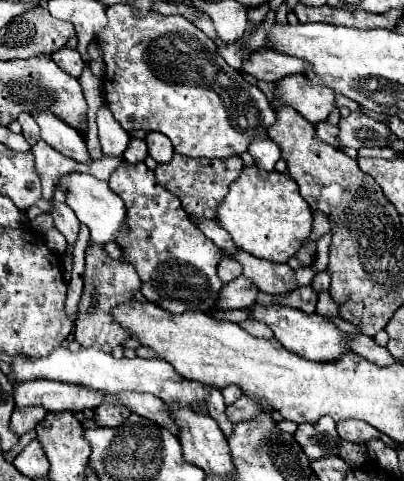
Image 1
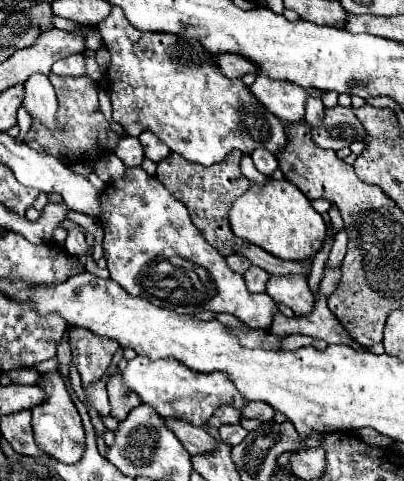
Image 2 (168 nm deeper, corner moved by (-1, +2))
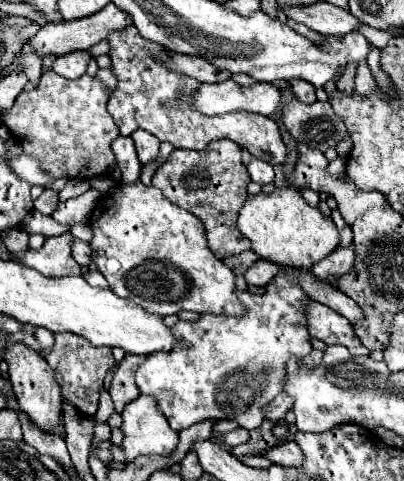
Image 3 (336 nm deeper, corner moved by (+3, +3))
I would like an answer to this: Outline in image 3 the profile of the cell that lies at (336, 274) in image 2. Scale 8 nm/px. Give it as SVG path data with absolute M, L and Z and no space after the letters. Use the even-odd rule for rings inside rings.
M335 248L333 254L325 256L323 260L319 260L311 272L319 278L319 280L325 280L325 278L331 278L331 276L341 276L345 272L349 272L353 268L353 258L355 258L355 252L353 248Z

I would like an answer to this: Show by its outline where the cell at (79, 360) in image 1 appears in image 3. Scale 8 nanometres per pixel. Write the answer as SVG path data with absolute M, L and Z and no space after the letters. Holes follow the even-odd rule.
M277 274L263 296L239 292L247 314L241 318L203 314L197 322L179 320L173 328L185 328L185 348L153 352L137 370L141 394L155 396L157 408L175 432L199 420L237 420L241 428L257 428L263 422L261 408L283 388L285 362L291 356L305 358L311 352L305 328L303 302L307 294L287 274Z

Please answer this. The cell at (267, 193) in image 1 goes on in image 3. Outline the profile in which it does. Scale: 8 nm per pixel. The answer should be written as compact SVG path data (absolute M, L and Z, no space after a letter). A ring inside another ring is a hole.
M293 186L275 188L271 194L259 192L249 196L239 210L237 228L243 236L249 238L251 250L259 258L281 266L311 268L339 244L339 234L331 218L325 218L319 208L311 208L301 192Z

